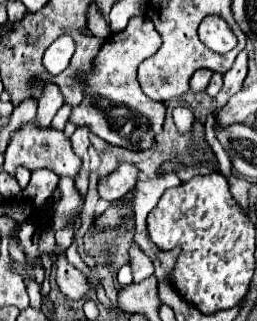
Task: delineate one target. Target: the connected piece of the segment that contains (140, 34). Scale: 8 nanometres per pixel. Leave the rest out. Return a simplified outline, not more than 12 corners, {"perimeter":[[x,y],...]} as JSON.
{"perimeter":[[147,17],[111,33],[79,73],[69,123],[117,147],[149,149],[167,107],[137,67],[161,37]]}

